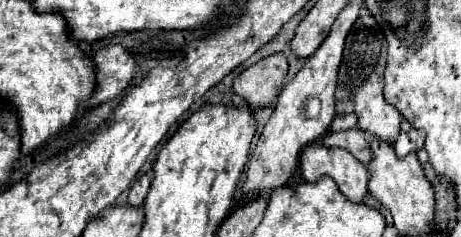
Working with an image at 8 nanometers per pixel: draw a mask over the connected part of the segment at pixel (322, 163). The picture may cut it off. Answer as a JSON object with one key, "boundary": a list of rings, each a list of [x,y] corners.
{"boundary":[[[319,141],[309,143],[305,153],[301,153],[299,171],[309,183],[319,181],[323,175],[331,177],[341,193],[351,201],[361,203],[367,195],[367,167],[343,149],[327,149]]]}

